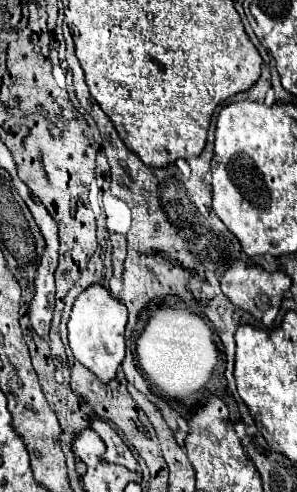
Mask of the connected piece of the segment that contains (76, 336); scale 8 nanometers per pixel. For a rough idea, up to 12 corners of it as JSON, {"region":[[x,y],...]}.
{"region":[[101,284],[67,322],[75,360],[103,384],[125,358],[125,306]]}

